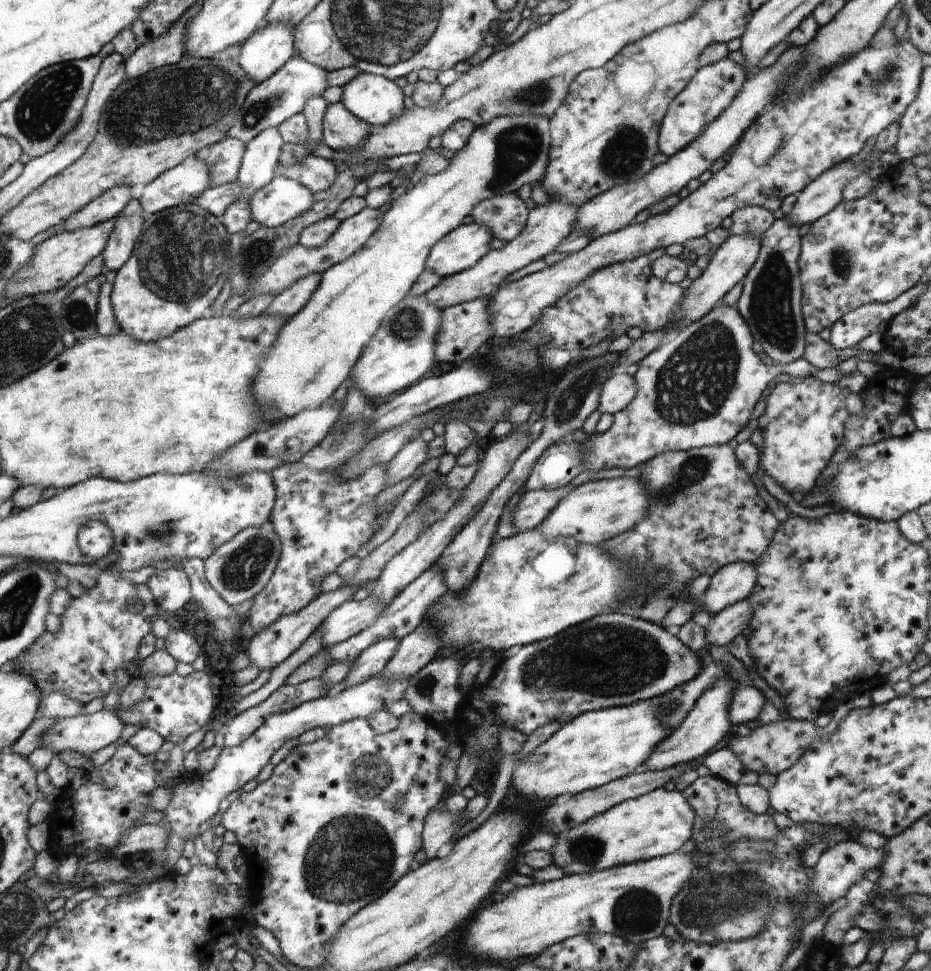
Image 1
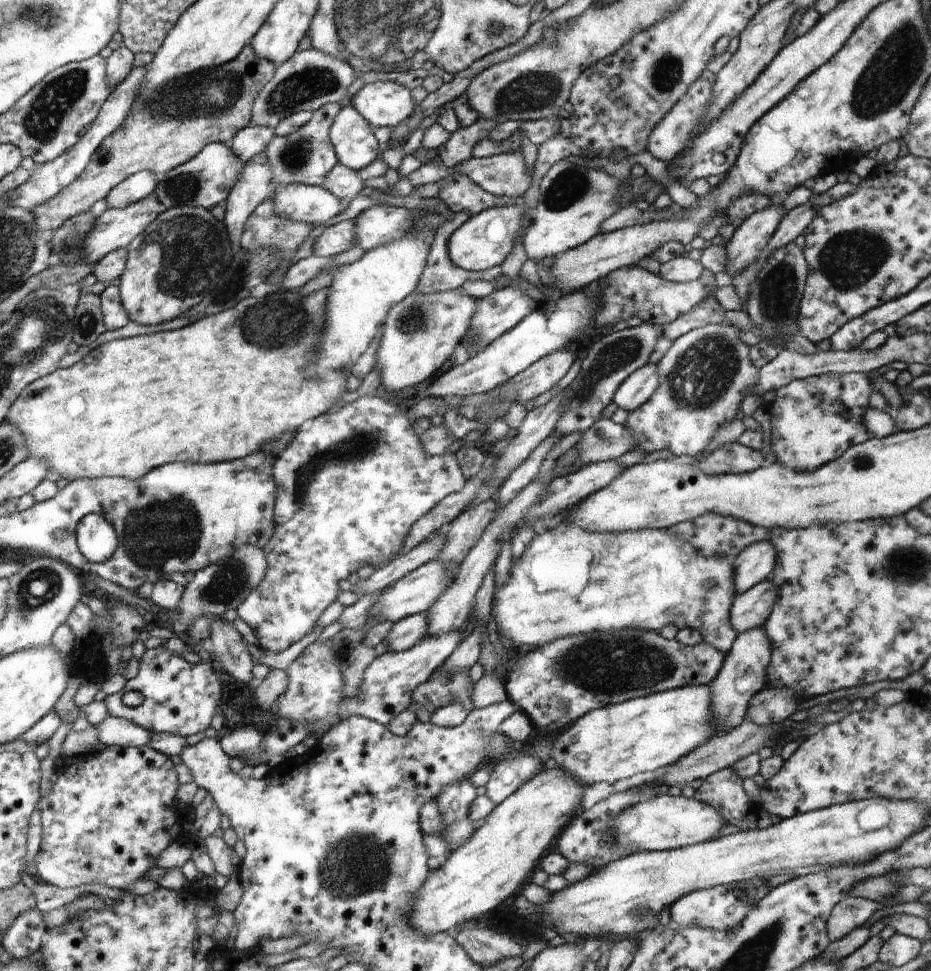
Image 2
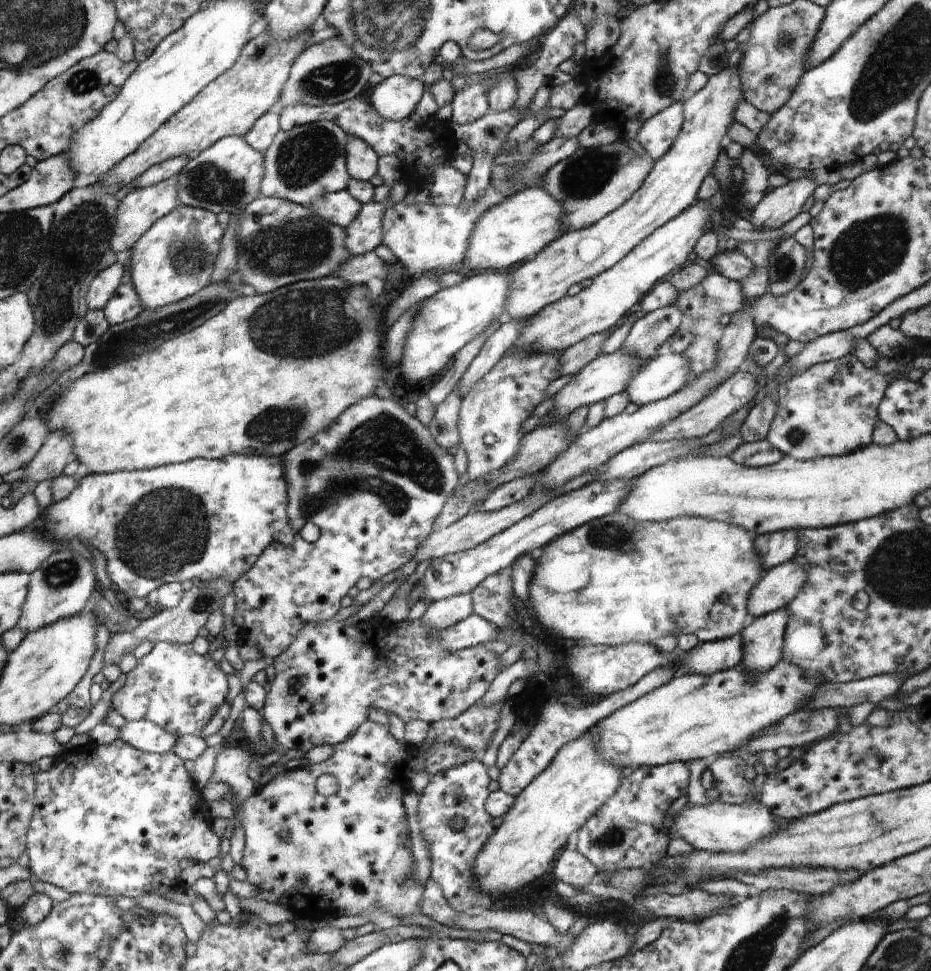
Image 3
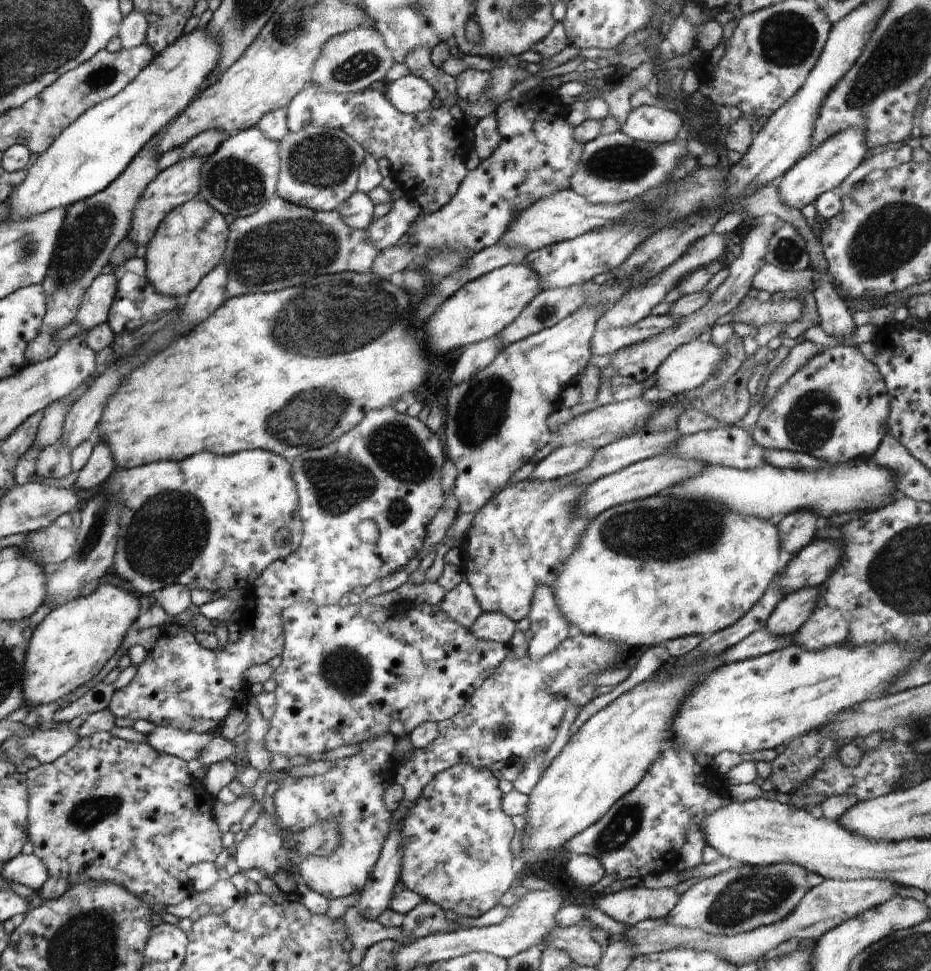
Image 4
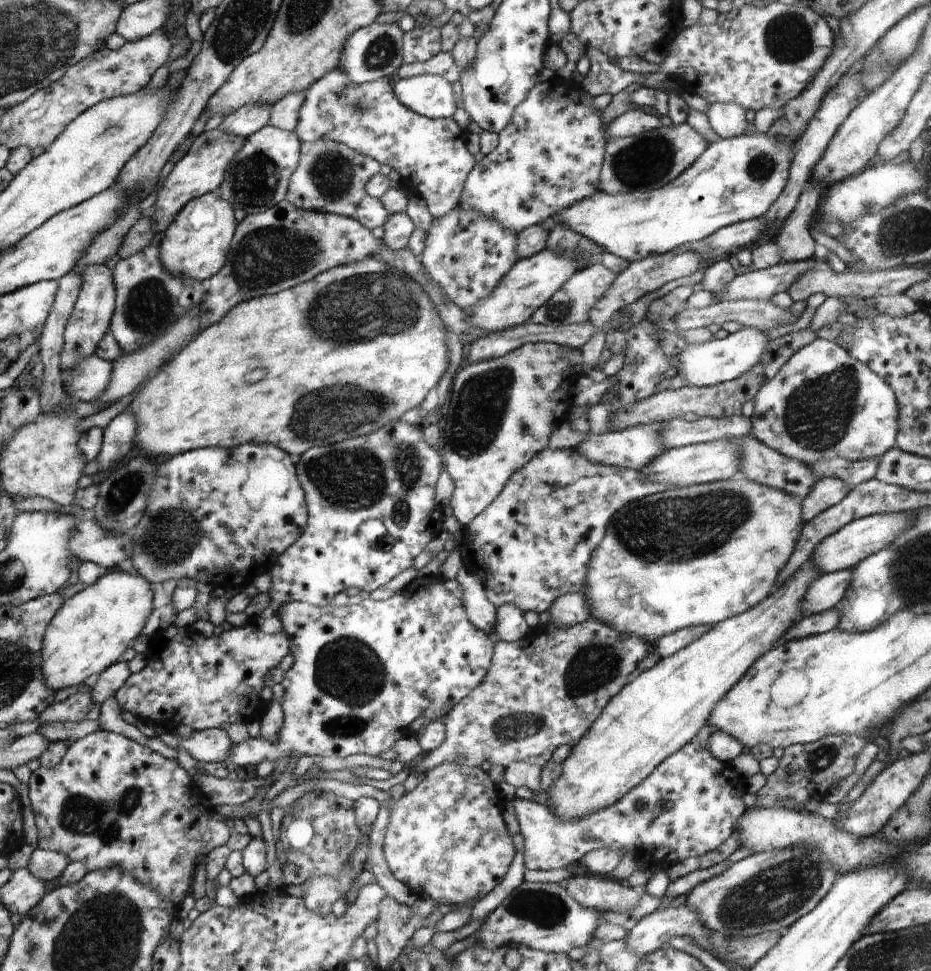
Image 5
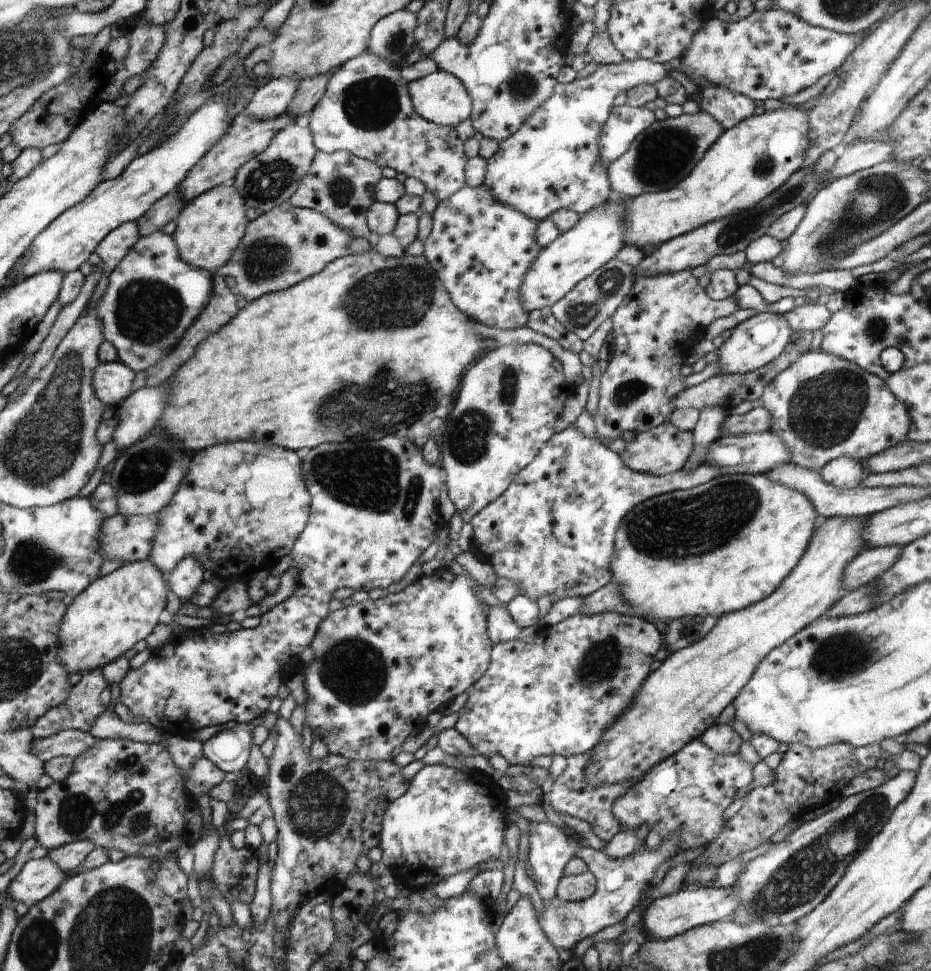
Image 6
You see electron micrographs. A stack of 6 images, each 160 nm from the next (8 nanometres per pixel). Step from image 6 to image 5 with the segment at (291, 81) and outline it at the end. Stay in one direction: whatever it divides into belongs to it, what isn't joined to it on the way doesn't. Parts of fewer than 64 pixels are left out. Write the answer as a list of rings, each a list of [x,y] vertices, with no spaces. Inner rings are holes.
[[[262,103],[245,104],[238,111],[226,115],[222,123],[217,126],[217,129],[246,138],[268,124],[271,106]]]

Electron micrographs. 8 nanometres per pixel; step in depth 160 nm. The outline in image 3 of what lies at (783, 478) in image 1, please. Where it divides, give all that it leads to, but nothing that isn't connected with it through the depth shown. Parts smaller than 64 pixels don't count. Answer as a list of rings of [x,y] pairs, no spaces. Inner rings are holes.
[[[852,353],[840,360],[812,365],[791,379],[778,382],[777,413],[766,439],[781,453],[799,461],[847,455],[873,442],[874,427],[879,420],[877,408],[886,388],[888,385],[884,375],[864,366]]]

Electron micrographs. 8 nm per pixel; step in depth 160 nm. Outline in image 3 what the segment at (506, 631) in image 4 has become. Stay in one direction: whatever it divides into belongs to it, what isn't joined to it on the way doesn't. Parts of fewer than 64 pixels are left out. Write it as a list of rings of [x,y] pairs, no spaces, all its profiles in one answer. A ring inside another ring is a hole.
[[[472,612],[464,620],[442,631],[443,648],[448,651],[459,651],[483,645],[485,642],[495,640],[498,629],[500,628],[495,624]]]

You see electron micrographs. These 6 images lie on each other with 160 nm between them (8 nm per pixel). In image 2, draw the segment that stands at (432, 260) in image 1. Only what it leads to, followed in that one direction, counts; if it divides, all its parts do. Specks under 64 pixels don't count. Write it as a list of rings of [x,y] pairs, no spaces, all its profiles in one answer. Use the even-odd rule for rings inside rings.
[[[517,202],[516,205],[508,205],[507,207],[492,207],[485,211],[479,212],[477,215],[472,215],[466,219],[463,225],[460,225],[450,235],[448,241],[448,256],[450,260],[460,268],[464,270],[488,270],[504,261],[512,244],[514,244],[514,238],[516,234],[520,232],[520,222],[522,222],[522,214],[524,212],[523,202]]]

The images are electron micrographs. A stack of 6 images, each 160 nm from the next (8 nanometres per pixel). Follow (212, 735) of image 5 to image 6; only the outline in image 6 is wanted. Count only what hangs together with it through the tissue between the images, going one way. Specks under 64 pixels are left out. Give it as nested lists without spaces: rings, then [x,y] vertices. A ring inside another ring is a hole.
[[[242,723],[240,728],[223,729],[217,732],[202,743],[203,756],[225,773],[240,773],[240,770],[247,768],[246,764],[253,743],[254,727],[250,724],[250,730],[248,730],[249,724]]]

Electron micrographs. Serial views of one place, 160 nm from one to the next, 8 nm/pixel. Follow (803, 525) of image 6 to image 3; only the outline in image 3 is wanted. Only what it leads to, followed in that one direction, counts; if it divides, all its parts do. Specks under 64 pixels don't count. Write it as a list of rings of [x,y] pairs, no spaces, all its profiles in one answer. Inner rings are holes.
[[[618,511],[577,526],[574,530],[554,537],[545,547],[540,548],[541,553],[536,561],[535,571],[529,584],[529,604],[533,611],[533,620],[548,633],[548,638],[556,636],[568,640],[588,640],[595,645],[621,645],[633,642],[651,643],[661,636],[674,636],[677,634],[693,634],[702,643],[706,641],[719,641],[732,638],[742,632],[749,619],[747,600],[752,588],[762,575],[761,564],[757,557],[753,540],[748,537],[747,530],[739,526],[722,521],[713,521],[700,517],[676,517],[658,523],[645,523],[632,520],[627,514]]]

